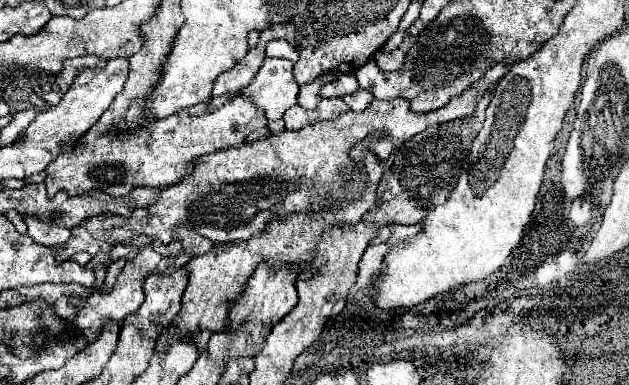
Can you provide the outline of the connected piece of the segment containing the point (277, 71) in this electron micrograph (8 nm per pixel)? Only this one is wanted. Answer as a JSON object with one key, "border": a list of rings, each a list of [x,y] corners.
{"border":[[[266,58],[250,86],[246,86],[240,94],[250,96],[266,112],[268,120],[280,120],[282,114],[298,100],[300,86],[292,72],[294,64],[290,60]]]}

